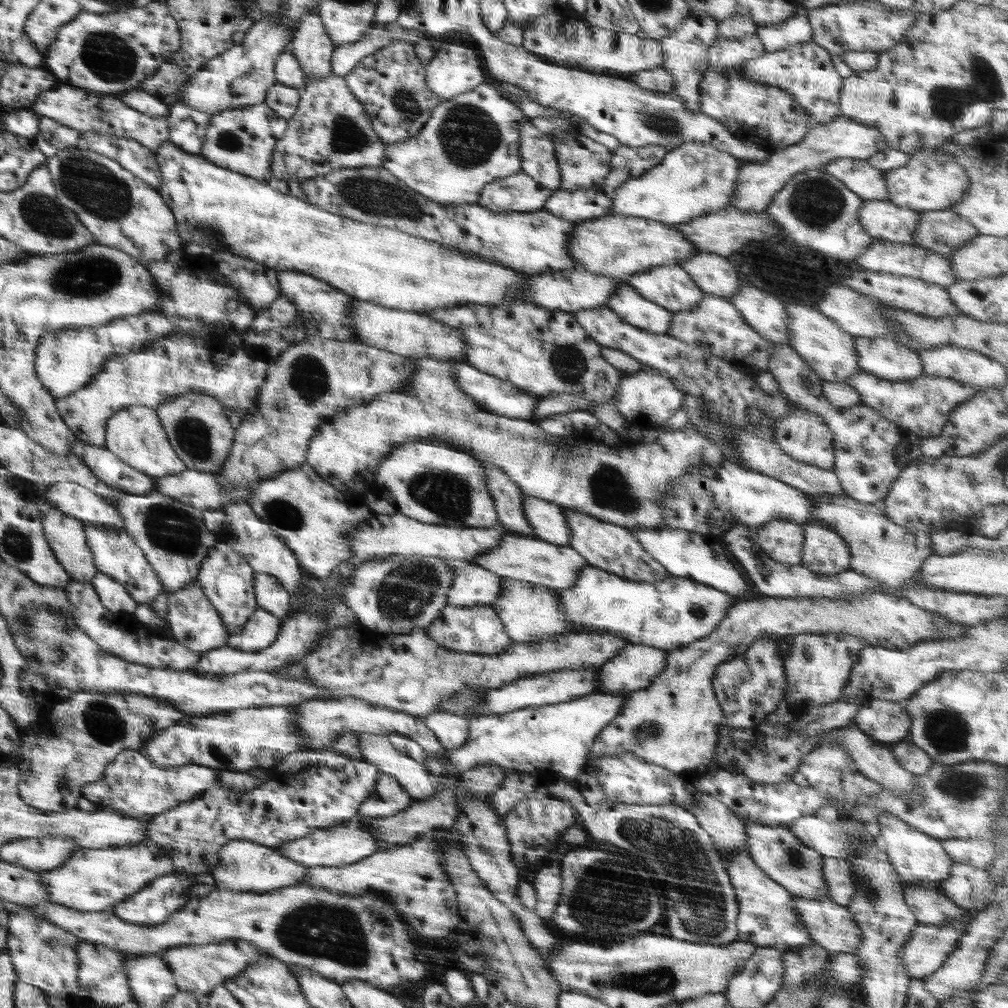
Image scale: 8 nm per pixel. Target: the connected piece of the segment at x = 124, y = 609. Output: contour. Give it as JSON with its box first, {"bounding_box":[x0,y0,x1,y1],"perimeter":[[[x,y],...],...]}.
{"bounding_box":[91,572,137,614],"perimeter":[[[98,572],[97,576],[91,580],[94,588],[97,589],[98,596],[101,597],[102,604],[116,614],[134,614],[137,610],[137,601],[130,596],[125,585],[114,577]]]}

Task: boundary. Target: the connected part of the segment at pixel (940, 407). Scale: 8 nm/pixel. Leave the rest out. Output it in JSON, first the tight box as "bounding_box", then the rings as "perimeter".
{"bounding_box":[846,372,984,440],"perimeter":[[[864,372],[850,378],[846,384],[862,395],[861,404],[872,407],[882,417],[886,417],[890,422],[896,423],[902,430],[907,431],[908,434],[918,436],[922,440],[940,436],[950,412],[958,404],[970,400],[972,396],[976,396],[984,389],[940,376],[923,375],[910,381],[886,381]]]}

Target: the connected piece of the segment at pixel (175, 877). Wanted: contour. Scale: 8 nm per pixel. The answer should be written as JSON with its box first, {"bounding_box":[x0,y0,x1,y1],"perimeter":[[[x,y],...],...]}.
{"bounding_box":[111,870,214,925],"perimeter":[[[182,870],[174,871],[164,876],[158,876],[156,880],[150,882],[148,887],[114,906],[111,912],[120,920],[130,921],[132,924],[159,925],[166,922],[166,919],[176,913],[178,909],[186,906],[186,901],[190,902],[192,897],[204,897],[214,888],[214,883],[208,878],[199,881],[194,874]]]}

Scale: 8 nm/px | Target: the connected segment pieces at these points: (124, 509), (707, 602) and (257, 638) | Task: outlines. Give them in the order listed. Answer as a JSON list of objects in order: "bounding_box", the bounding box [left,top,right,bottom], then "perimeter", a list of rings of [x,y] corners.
[{"bounding_box":[109,490,223,592],"perimeter":[[[156,490],[146,494],[127,493],[122,498],[112,498],[109,502],[114,504],[125,518],[124,531],[129,533],[145,552],[146,560],[168,592],[178,591],[197,580],[208,550],[216,542],[223,541],[221,533],[206,528],[201,509]]]},{"bounding_box":[560,565,738,651],"perimeter":[[[592,565],[584,566],[574,586],[560,593],[560,611],[576,627],[611,631],[629,643],[668,651],[684,647],[716,630],[738,599],[707,584],[685,578],[646,583],[628,580]]]},{"bounding_box":[226,607,280,652],"perimeter":[[[258,607],[240,632],[229,634],[226,645],[248,652],[261,651],[278,638],[280,627],[280,617]]]}]

